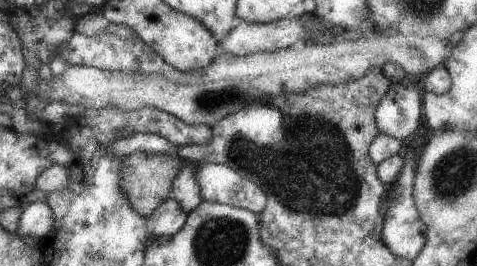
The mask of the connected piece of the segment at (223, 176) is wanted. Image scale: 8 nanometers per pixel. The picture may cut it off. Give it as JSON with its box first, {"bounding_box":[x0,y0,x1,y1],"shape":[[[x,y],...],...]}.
{"bounding_box":[196,163,267,214],"shape":[[[224,163],[197,164],[196,178],[204,201],[217,202],[259,214],[267,203],[266,193],[255,182],[240,176]]]}

